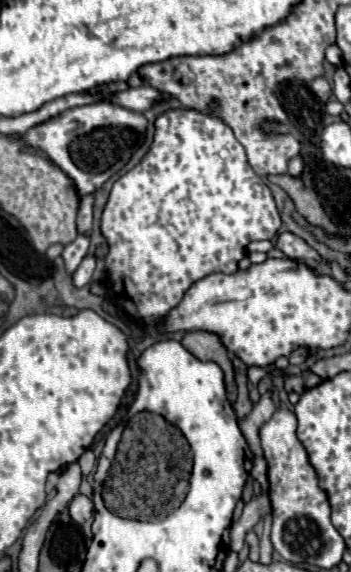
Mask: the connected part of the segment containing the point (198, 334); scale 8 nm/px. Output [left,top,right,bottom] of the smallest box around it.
[182,331,236,403]

